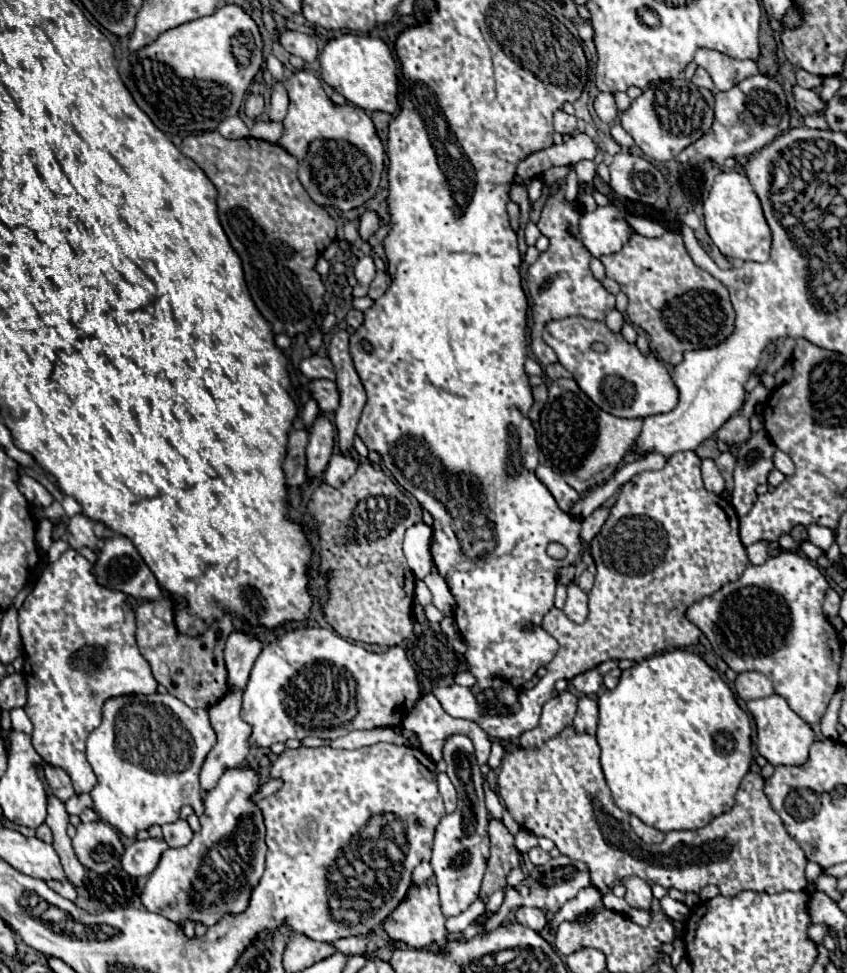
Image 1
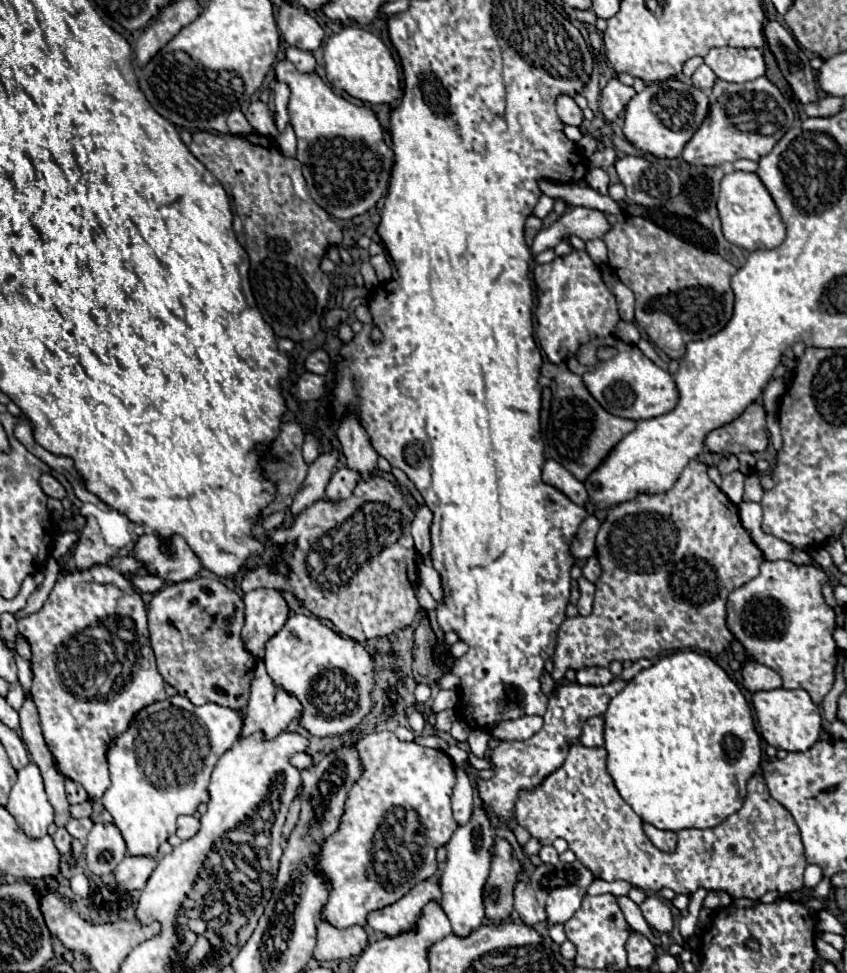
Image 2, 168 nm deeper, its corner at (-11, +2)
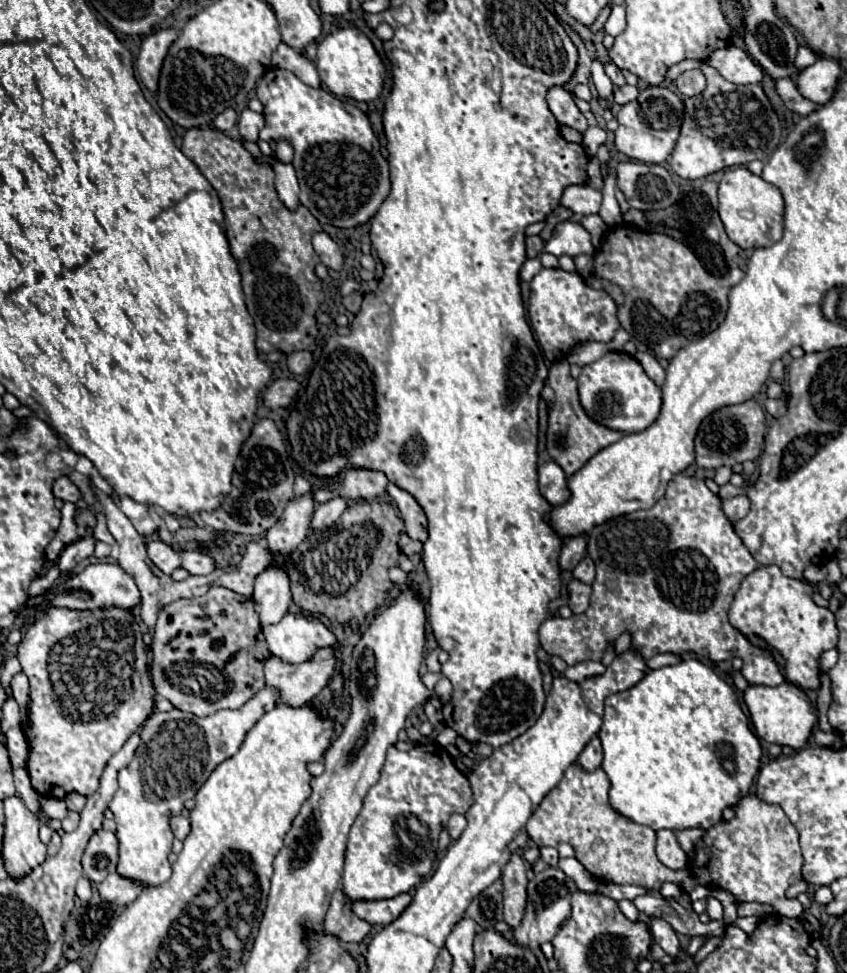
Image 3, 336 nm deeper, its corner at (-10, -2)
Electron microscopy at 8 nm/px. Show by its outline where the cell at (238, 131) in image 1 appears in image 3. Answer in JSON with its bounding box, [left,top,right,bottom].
[211,108,237,132]

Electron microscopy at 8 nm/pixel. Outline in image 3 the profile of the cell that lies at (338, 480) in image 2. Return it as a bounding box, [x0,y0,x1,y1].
[309,498,347,532]

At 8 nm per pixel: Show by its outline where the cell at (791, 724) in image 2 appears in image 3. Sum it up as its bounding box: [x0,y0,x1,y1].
[743,682,817,750]

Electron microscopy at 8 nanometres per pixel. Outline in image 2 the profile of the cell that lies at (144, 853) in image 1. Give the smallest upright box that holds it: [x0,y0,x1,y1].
[116,856,158,890]

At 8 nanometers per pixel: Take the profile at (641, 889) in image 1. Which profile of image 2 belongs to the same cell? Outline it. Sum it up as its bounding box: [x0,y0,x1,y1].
[640,896,672,932]

